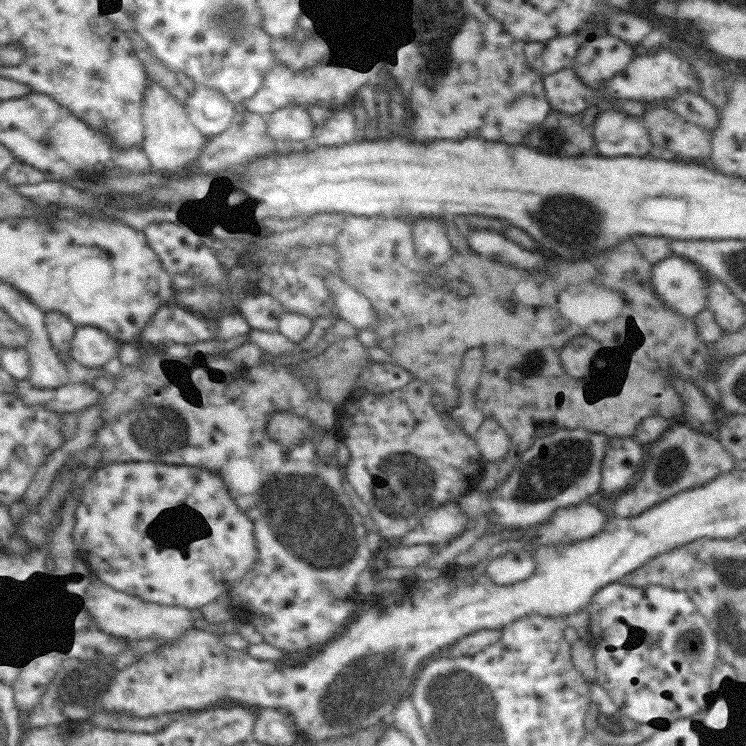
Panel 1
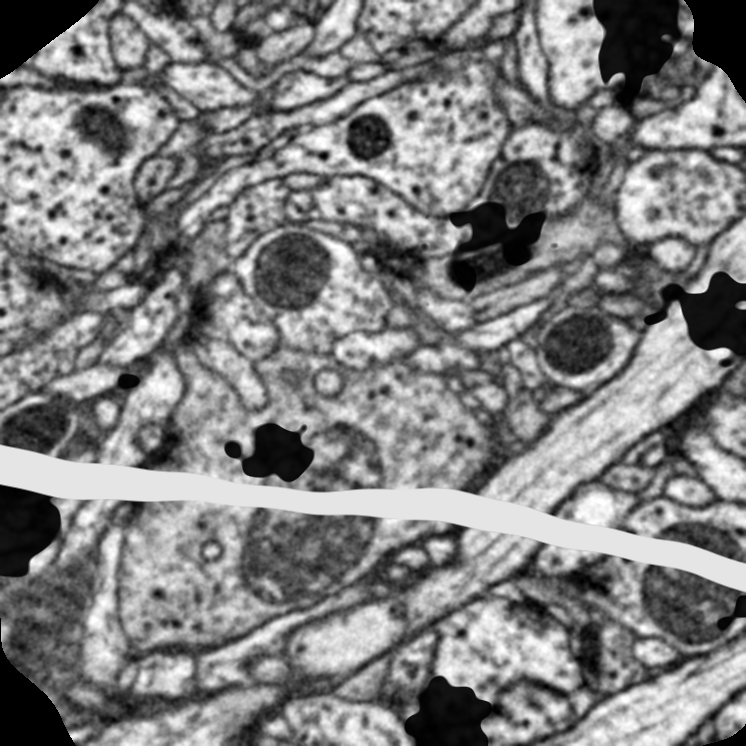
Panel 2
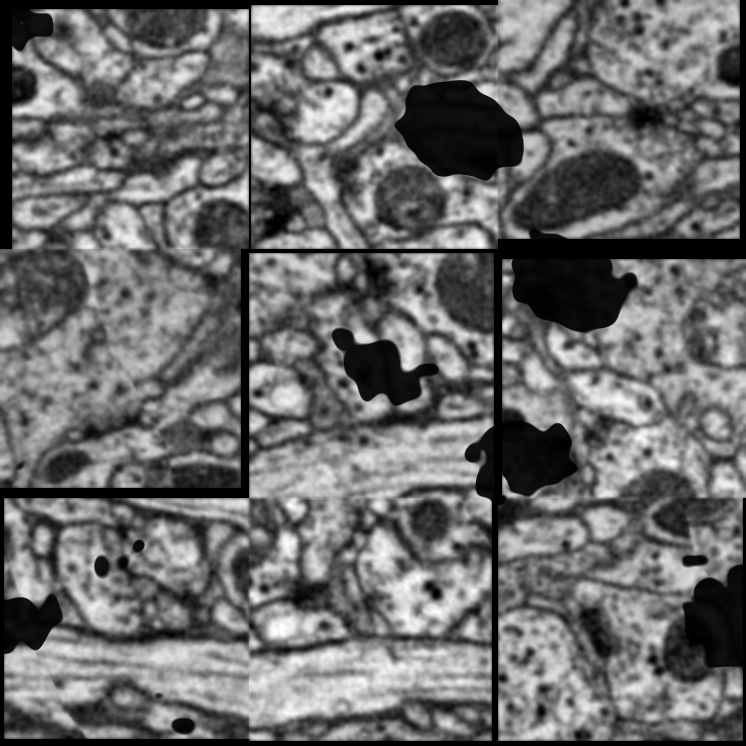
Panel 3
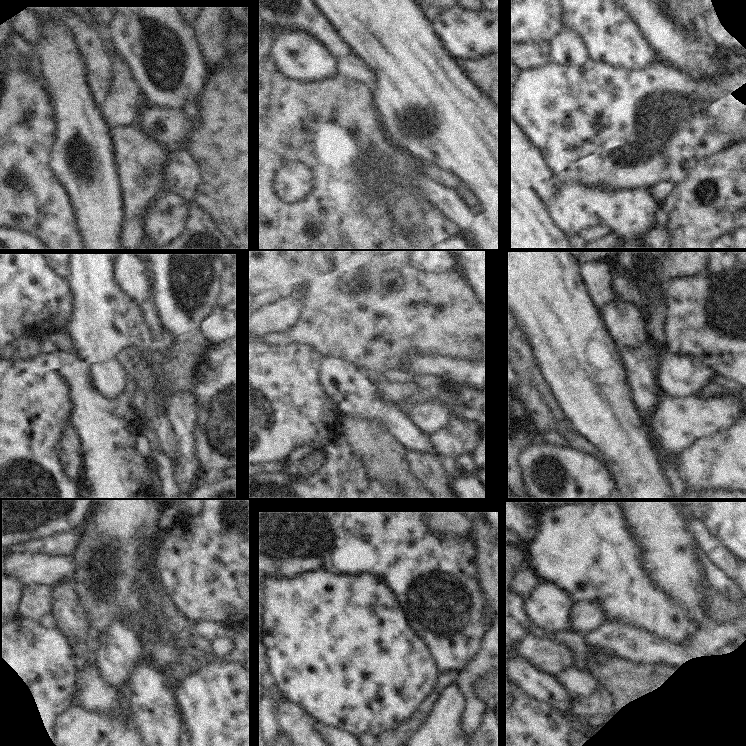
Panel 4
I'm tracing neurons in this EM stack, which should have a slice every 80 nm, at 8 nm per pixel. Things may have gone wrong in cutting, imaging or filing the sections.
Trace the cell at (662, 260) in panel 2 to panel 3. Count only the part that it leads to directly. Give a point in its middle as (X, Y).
(319, 64)

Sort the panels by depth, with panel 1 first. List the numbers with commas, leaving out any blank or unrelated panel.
1, 4, 3, 2

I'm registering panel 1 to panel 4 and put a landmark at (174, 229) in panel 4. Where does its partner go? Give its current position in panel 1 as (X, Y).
(610, 469)

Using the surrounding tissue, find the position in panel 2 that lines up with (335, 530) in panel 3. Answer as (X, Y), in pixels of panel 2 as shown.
(603, 645)

